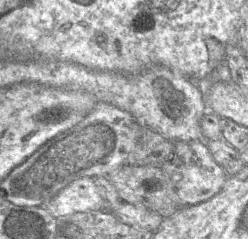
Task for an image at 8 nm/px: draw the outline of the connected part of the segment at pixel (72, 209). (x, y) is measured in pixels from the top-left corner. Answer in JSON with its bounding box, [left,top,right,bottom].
[44,176,107,219]

